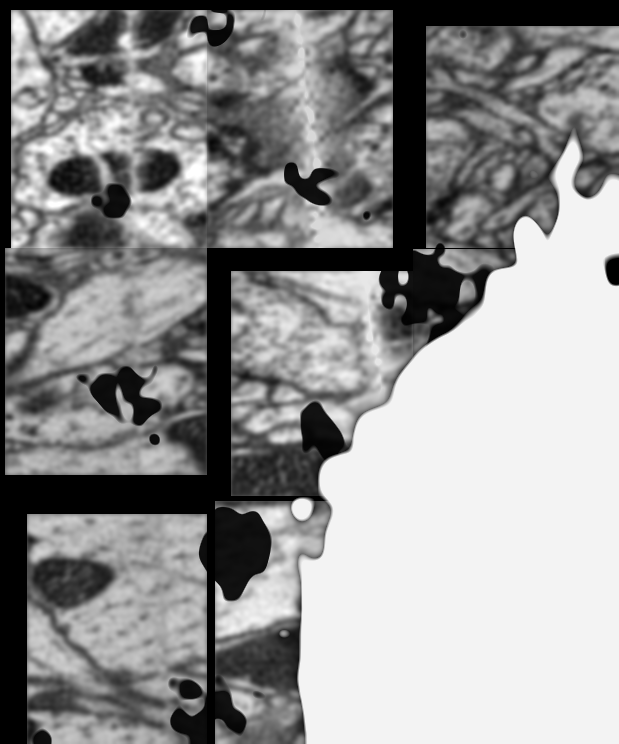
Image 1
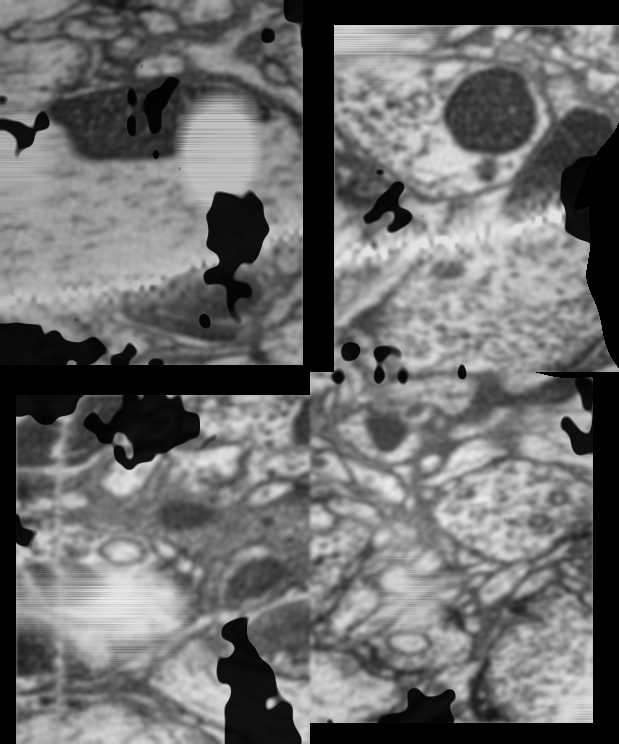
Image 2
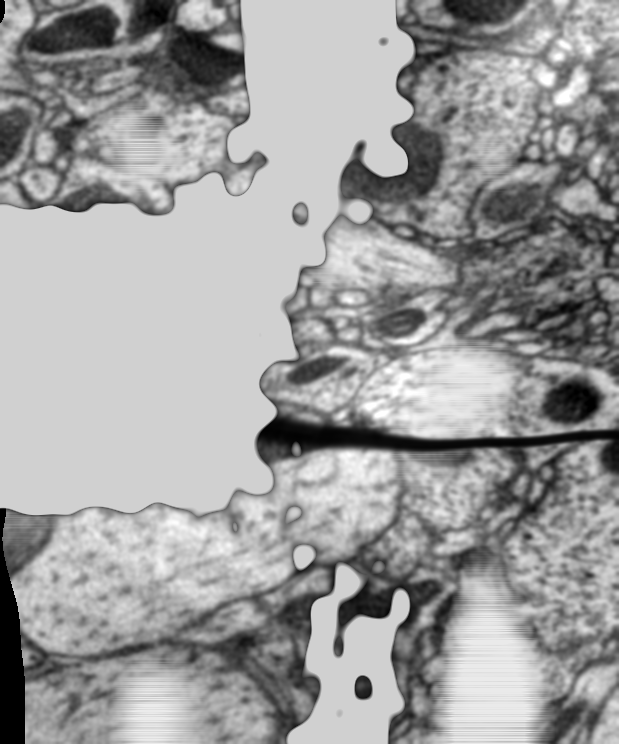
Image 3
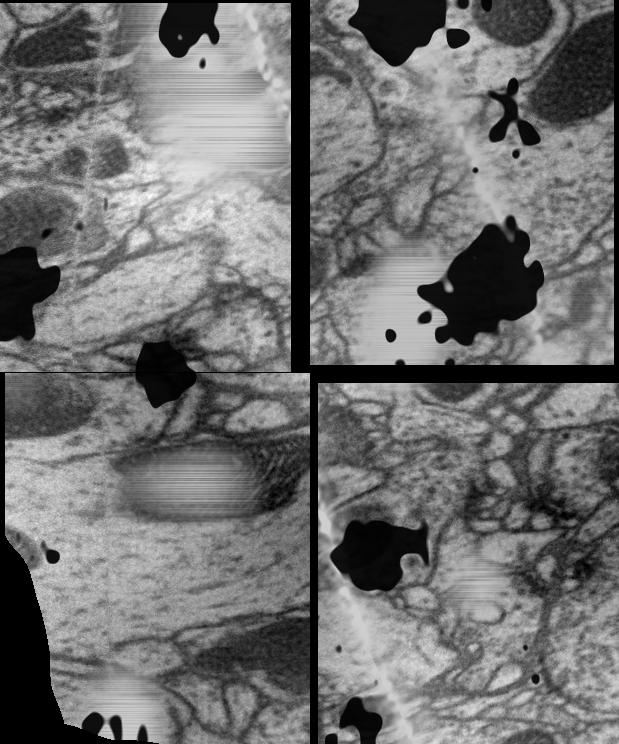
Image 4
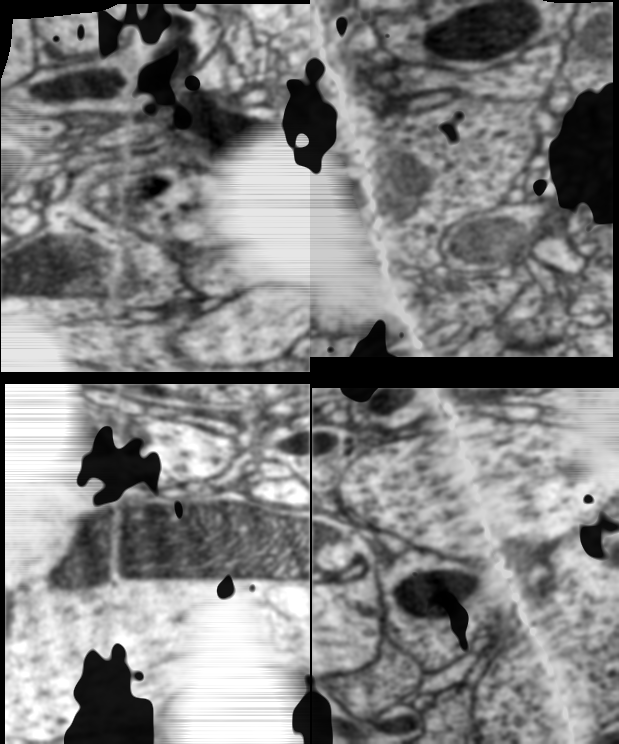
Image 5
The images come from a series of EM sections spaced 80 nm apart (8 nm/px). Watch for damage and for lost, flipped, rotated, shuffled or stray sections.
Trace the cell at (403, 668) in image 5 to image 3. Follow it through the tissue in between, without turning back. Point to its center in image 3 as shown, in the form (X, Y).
(396, 558)

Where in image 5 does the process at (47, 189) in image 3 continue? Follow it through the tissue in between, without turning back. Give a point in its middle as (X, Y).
(20, 222)

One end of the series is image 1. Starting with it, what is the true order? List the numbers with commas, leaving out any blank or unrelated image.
1, 2, 4, 3, 5

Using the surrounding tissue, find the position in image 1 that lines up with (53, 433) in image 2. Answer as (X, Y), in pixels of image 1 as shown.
(121, 24)

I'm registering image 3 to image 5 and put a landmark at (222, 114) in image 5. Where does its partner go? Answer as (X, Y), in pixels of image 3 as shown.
(206, 46)

